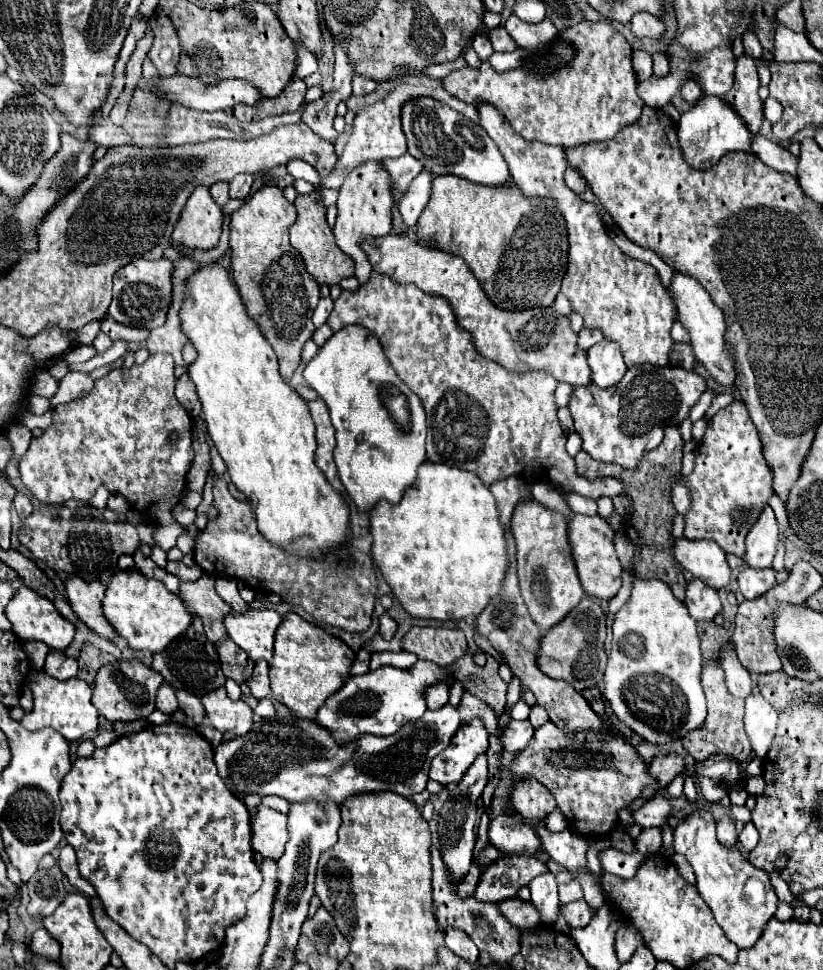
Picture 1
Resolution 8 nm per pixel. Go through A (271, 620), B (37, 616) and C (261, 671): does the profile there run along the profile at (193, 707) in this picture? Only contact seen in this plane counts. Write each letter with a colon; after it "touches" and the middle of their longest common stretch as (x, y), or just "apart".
A: apart
B: apart
C: apart

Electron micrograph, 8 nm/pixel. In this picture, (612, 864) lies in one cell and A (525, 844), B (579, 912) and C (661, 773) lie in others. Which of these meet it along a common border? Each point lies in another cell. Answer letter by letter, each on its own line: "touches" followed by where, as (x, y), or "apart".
A: apart
B: apart
C: apart

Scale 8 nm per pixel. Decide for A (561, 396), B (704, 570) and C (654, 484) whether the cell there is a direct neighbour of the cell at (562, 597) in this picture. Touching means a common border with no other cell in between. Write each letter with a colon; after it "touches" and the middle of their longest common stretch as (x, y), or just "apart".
A: apart
B: apart
C: apart

